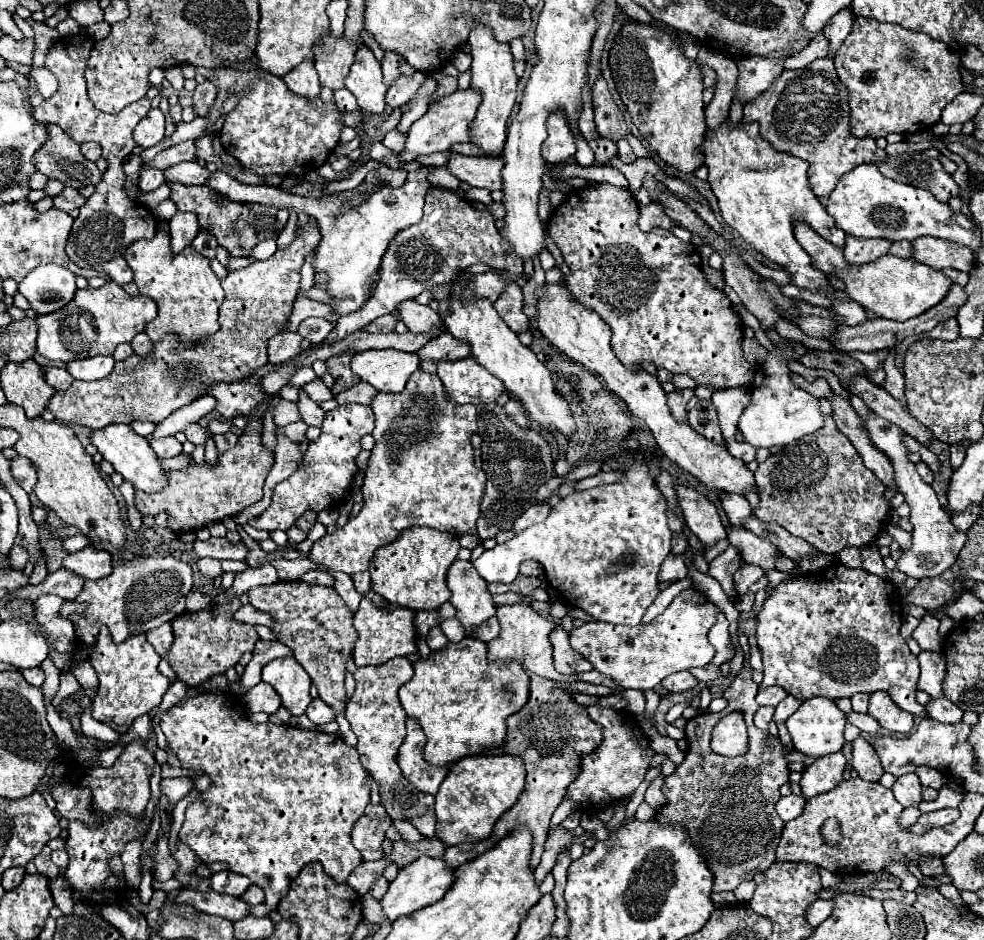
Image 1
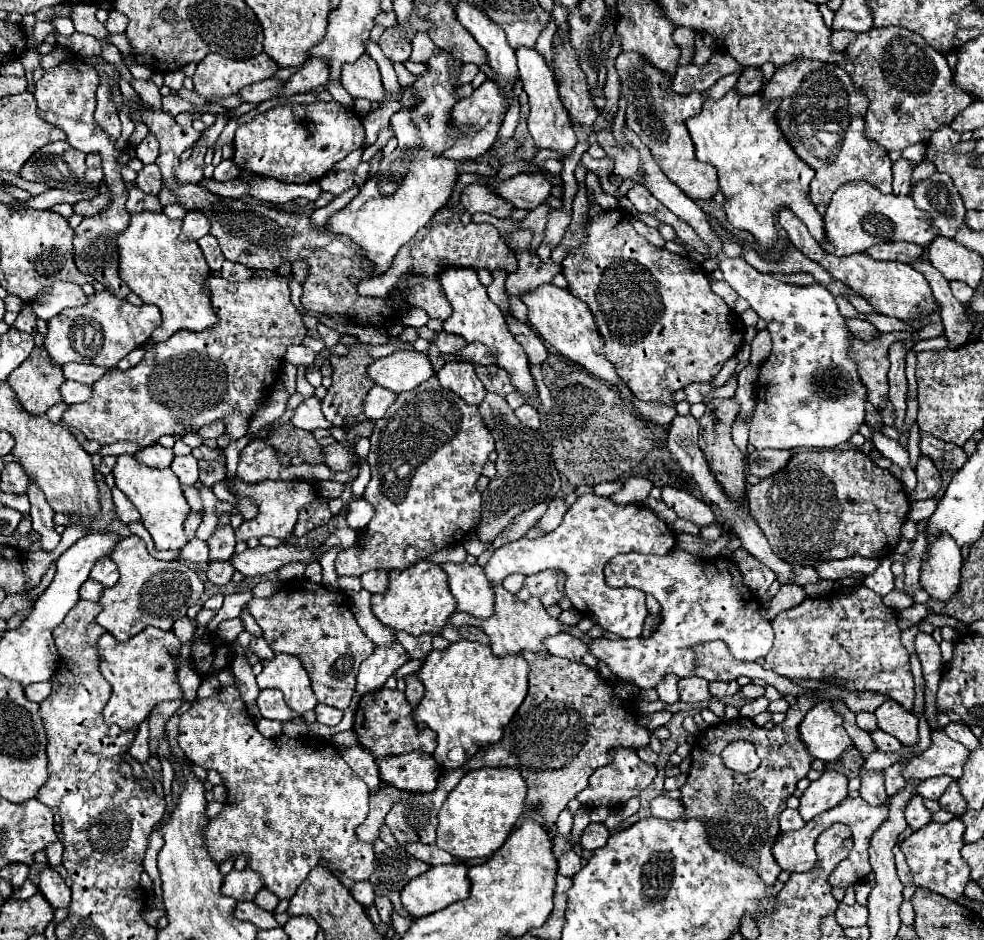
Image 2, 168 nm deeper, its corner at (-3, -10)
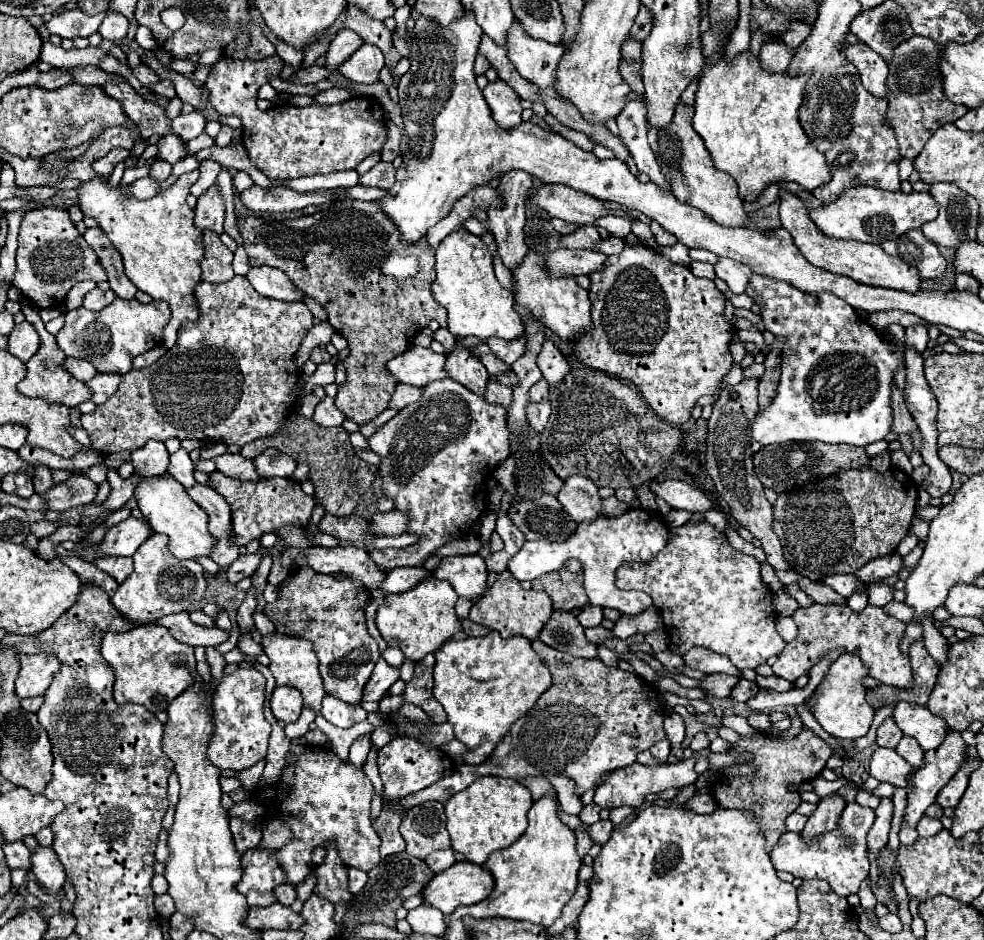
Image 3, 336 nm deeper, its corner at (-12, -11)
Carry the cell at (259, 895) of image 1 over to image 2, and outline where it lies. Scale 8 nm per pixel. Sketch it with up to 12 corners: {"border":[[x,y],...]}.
{"border":[[263,887],[255,897],[259,907],[273,911],[279,899]]}

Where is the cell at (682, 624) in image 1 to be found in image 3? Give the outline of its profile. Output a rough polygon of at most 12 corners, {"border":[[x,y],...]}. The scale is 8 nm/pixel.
{"border":[[708,522],[670,528],[616,586],[662,610],[668,650],[754,670],[786,646],[760,564]]}

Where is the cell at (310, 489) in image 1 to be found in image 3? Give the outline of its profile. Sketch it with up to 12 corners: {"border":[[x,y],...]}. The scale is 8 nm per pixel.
{"border":[[216,470],[238,546],[306,526],[314,498],[292,478],[242,482]]}

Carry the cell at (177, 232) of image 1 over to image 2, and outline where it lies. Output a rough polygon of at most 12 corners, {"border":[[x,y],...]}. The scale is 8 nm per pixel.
{"border":[[187,211],[179,239],[197,241],[211,223],[203,211]]}

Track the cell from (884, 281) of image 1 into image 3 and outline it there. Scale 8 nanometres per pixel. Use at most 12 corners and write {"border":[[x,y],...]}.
{"border":[[780,192],[780,220],[810,264],[868,286],[920,290],[878,244],[830,240]]}

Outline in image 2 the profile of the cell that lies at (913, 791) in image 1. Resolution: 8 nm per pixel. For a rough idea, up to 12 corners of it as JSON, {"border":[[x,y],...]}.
{"border":[[921,795],[909,801],[905,809],[907,825],[913,831],[931,821]]}

